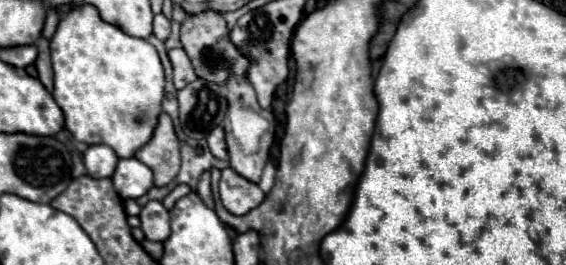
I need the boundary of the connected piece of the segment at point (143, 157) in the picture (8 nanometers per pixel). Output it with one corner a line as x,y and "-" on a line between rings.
160,113
152,139
142,149
138,149
134,157
152,169
156,187
168,185
176,177
180,169
180,147
172,119
166,113

